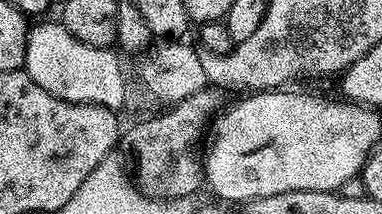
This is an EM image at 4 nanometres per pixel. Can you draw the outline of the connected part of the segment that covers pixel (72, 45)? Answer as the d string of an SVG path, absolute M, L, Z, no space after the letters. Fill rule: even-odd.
M58 21L43 22L28 29L23 65L37 85L61 100L73 104L95 104L119 112L127 102L127 74L118 56L114 49L81 44Z

